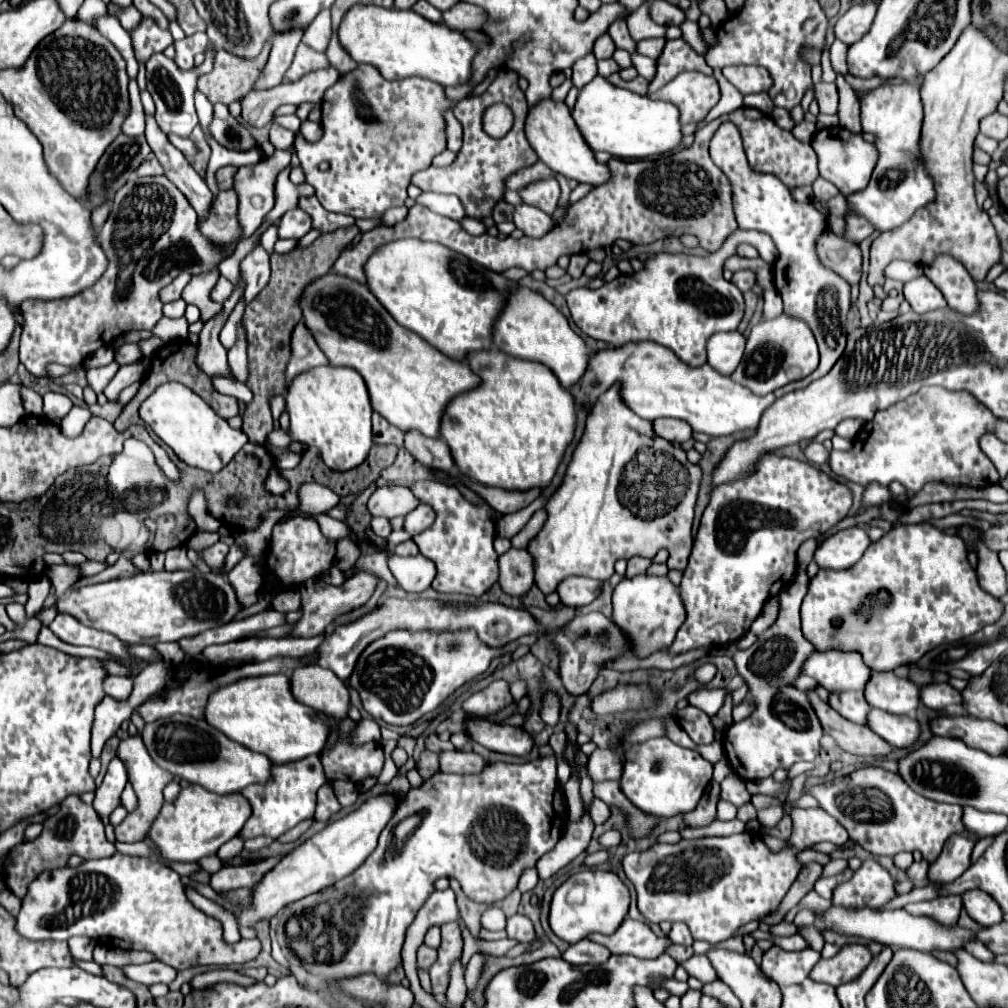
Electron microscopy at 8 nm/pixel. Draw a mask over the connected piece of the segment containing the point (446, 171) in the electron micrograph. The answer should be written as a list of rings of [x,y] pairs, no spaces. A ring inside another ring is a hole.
[[[500,70],[496,80],[490,84],[490,88],[484,94],[468,96],[468,98],[460,100],[454,106],[454,116],[460,120],[460,124],[464,128],[464,144],[462,144],[462,150],[458,152],[458,158],[446,168],[430,166],[426,170],[416,172],[412,176],[412,184],[418,186],[420,190],[458,196],[460,200],[464,200],[464,204],[468,208],[468,216],[480,220],[484,216],[490,216],[490,210],[502,198],[504,180],[512,172],[516,172],[524,166],[530,166],[538,160],[536,152],[532,150],[532,146],[528,144],[526,134],[524,134],[528,104],[526,104],[524,92],[518,88],[518,74],[514,70]],[[498,102],[506,104],[514,114],[514,126],[504,138],[492,138],[482,128],[482,118],[484,118],[486,108],[490,108]]]

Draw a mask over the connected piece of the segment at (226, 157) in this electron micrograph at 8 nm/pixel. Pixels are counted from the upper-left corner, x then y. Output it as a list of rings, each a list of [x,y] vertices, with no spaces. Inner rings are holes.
[[[216,140],[214,144],[210,144],[212,148],[212,156],[210,156],[210,164],[208,164],[208,172],[206,172],[206,184],[208,188],[214,192],[214,196],[218,196],[218,186],[216,186],[216,170],[222,166],[234,165],[237,167],[257,164],[262,160],[260,156],[260,148],[254,148],[252,152],[232,152],[224,146],[220,146]]]

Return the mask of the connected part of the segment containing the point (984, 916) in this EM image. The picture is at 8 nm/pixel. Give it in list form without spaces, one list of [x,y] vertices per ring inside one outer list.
[[[980,890],[964,892],[962,902],[964,902],[964,908],[970,914],[970,918],[974,918],[980,926],[988,928],[988,926],[1000,924],[1004,920],[1004,912],[996,904],[996,900],[992,896],[988,896],[986,892],[980,892]]]

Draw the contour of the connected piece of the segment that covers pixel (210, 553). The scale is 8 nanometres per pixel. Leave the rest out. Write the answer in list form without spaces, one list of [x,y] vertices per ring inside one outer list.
[[[216,542],[214,546],[206,548],[202,554],[204,554],[204,562],[206,562],[214,572],[224,570],[224,562],[226,562],[226,556],[228,556],[228,546],[226,546],[224,542]]]

